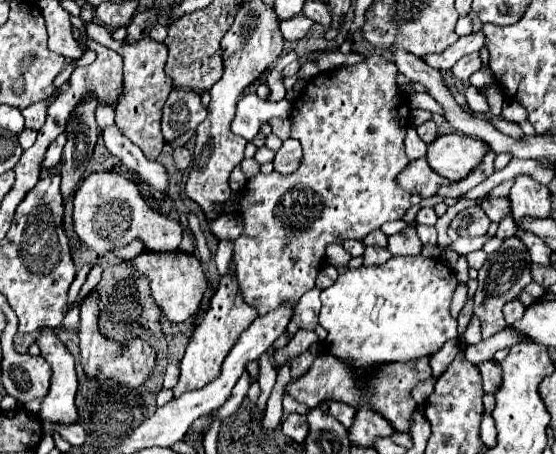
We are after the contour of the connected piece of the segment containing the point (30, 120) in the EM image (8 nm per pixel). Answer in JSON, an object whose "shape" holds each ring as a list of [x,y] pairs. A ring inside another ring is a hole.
{"shape":[[[65,82],[63,86],[59,86],[59,88],[57,88],[57,92],[55,92],[53,96],[49,96],[47,100],[37,102],[37,104],[33,104],[33,106],[27,106],[27,108],[23,110],[25,128],[29,128],[29,130],[39,130],[39,128],[45,124],[45,118],[47,118],[47,108],[55,102],[55,98],[57,98],[59,94],[67,92],[67,88],[69,88],[69,82]]]}

